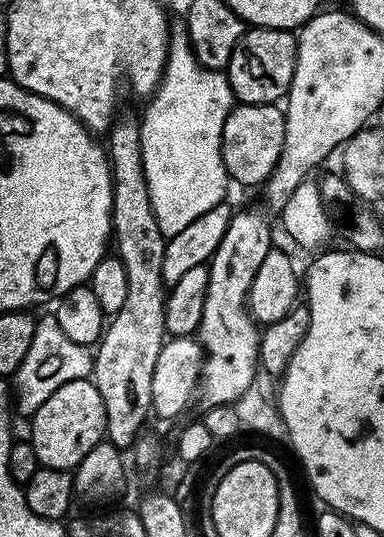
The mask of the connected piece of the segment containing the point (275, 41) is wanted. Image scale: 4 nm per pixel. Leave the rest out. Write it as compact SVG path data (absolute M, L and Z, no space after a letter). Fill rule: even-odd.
M249 27L234 46L226 69L233 97L241 104L276 104L283 101L294 78L297 33L286 28Z

